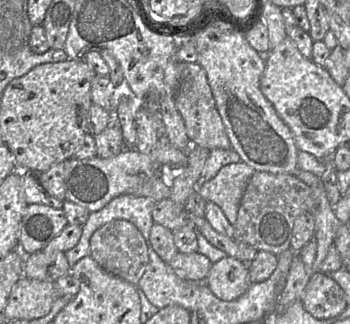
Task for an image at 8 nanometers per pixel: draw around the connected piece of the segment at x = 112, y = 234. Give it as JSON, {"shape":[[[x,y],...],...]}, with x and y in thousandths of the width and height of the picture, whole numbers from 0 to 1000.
{"shape":[[[320,679],[280,704],[257,735],[257,790],[309,843],[391,883],[414,840],[426,787],[403,716],[371,682]]]}

